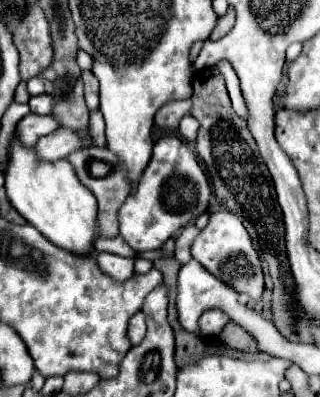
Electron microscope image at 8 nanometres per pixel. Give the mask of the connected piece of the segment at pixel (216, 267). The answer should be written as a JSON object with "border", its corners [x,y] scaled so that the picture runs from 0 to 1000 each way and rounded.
{"border":[[[688,526],[656,542],[650,567],[613,592],[600,612],[600,647],[694,713],[725,723],[744,738],[769,738],[788,758],[813,758],[825,738],[825,688],[788,602],[756,567],[756,552],[706,526]]]}

